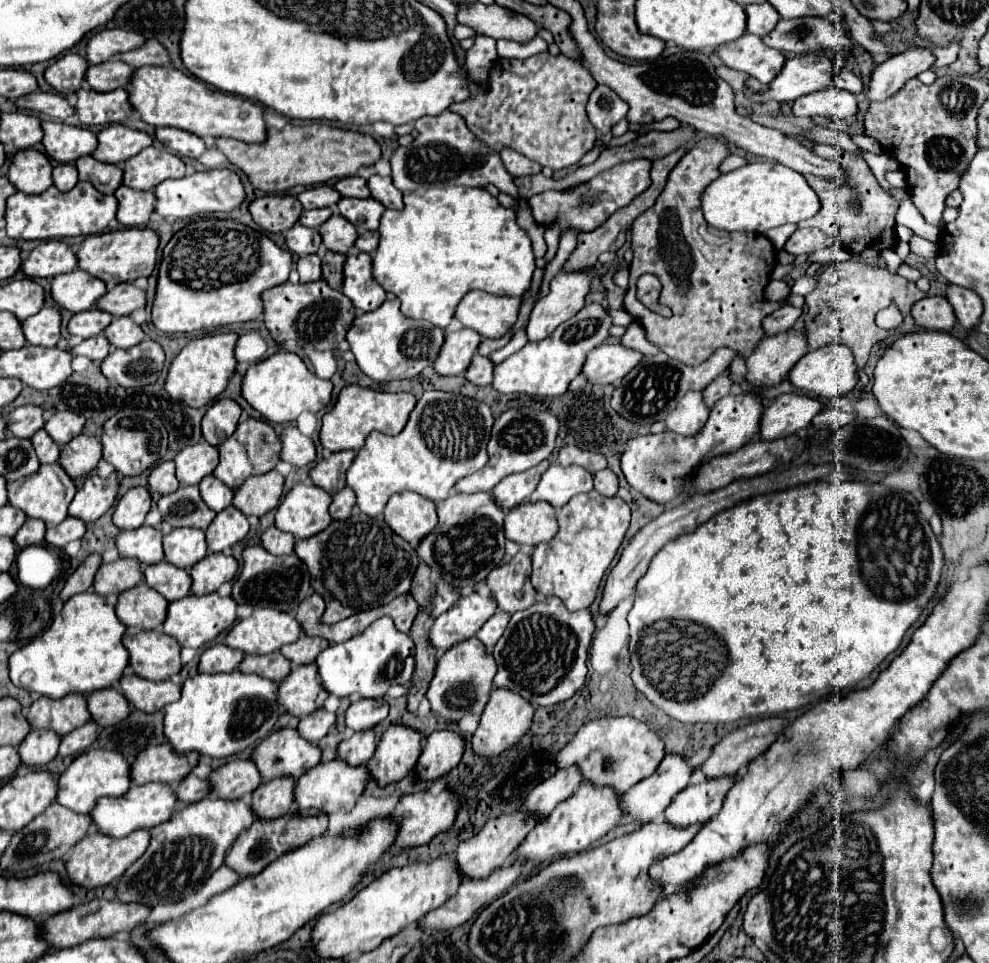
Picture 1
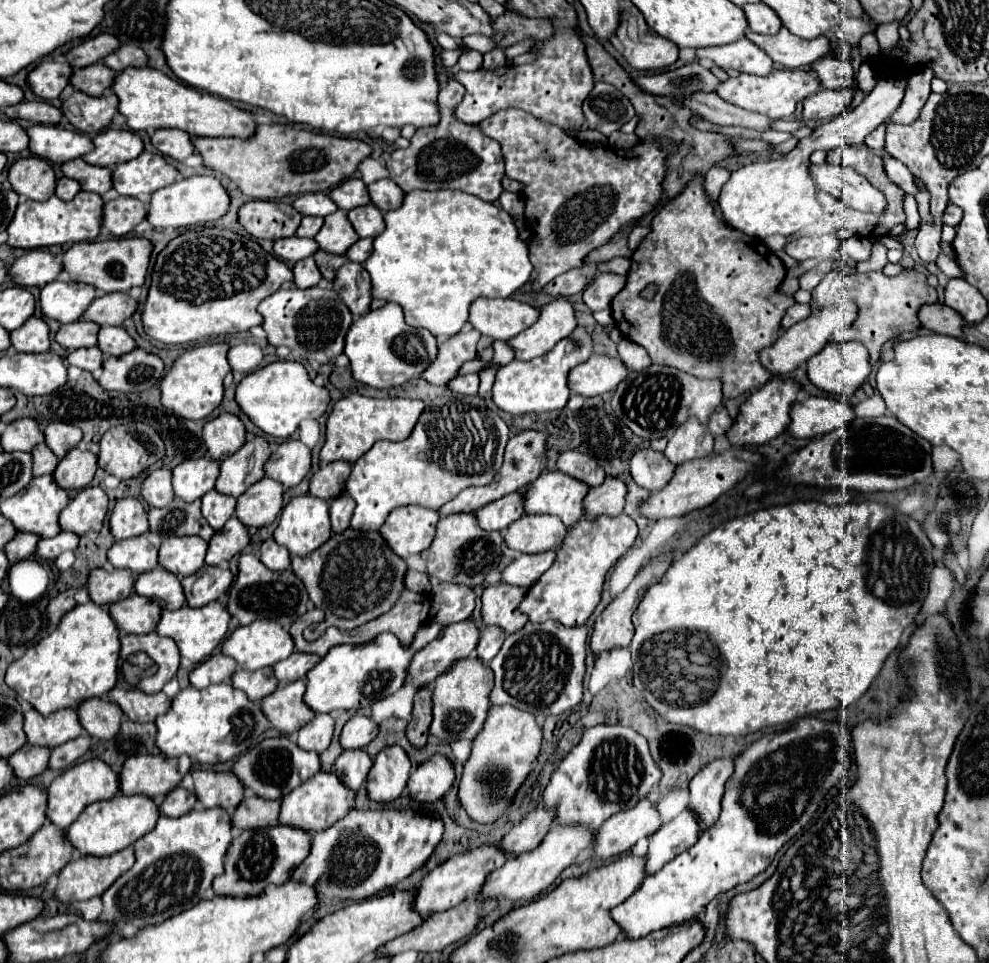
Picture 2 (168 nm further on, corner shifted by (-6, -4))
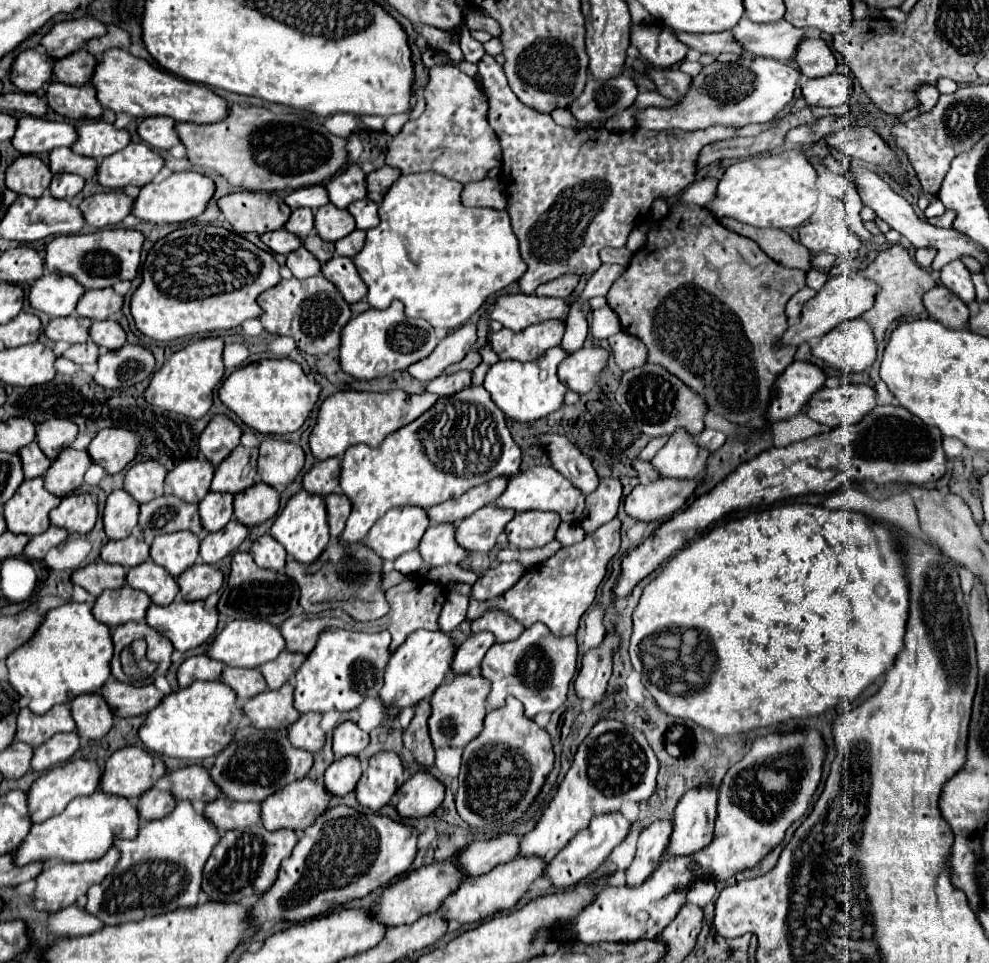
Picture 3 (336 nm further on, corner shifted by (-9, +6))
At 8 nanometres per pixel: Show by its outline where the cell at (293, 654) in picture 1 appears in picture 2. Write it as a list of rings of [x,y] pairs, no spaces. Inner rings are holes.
[[[294,651],[288,659],[278,661],[278,663],[274,665],[274,673],[276,673],[280,685],[284,687],[284,685],[290,683],[290,681],[304,679],[306,673],[308,673],[314,665],[318,665],[318,661],[320,661],[320,657],[314,655],[314,653],[298,653],[298,651]]]

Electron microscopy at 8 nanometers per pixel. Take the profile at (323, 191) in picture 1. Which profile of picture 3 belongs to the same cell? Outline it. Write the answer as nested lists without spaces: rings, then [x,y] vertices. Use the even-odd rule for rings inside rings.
[[[311,185],[311,187],[303,187],[303,189],[297,189],[291,195],[287,195],[285,197],[285,203],[291,209],[309,207],[309,209],[315,211],[315,209],[327,205],[329,203],[329,197],[327,197],[327,191],[325,191],[323,185]]]

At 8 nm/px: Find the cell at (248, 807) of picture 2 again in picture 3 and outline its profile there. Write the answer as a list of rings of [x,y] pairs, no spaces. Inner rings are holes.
[[[217,797],[205,805],[203,815],[219,829],[219,835],[231,829],[245,829],[259,821],[259,803],[235,803],[225,797]]]

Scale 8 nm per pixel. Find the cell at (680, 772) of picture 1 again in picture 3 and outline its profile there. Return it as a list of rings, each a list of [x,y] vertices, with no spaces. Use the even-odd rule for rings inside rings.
[[[607,813],[607,815],[597,815],[591,819],[589,827],[581,829],[569,843],[563,847],[551,861],[547,861],[547,867],[543,871],[545,877],[549,877],[551,885],[557,889],[569,889],[589,877],[613,851],[615,845],[619,845],[631,829],[631,823],[621,815],[621,813]]]

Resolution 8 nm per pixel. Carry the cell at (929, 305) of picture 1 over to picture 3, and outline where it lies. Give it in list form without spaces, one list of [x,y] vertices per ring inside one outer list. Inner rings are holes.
[[[937,285],[927,291],[923,297],[923,305],[933,319],[937,319],[949,329],[963,329],[969,321],[967,305],[943,285]]]

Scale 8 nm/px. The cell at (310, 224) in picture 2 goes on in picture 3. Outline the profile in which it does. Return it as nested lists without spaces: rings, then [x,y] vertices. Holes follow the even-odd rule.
[[[297,209],[291,211],[289,221],[285,223],[285,231],[305,239],[313,231],[313,211],[311,209]]]

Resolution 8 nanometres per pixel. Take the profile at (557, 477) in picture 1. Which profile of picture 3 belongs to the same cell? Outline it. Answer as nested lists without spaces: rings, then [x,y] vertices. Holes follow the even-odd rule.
[[[529,467],[527,471],[519,473],[517,477],[513,477],[507,485],[507,489],[495,499],[493,503],[499,509],[513,509],[515,513],[521,511],[531,511],[531,509],[539,509],[539,511],[555,511],[561,515],[563,521],[567,523],[577,523],[581,513],[583,513],[583,505],[585,505],[585,495],[581,491],[577,491],[577,487],[573,487],[559,471],[555,471],[553,467]]]

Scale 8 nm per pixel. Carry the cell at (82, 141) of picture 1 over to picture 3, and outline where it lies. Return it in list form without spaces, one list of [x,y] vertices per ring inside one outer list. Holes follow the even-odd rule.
[[[25,115],[17,121],[11,145],[23,155],[39,155],[55,147],[71,147],[75,139],[77,131],[71,123],[47,121]]]

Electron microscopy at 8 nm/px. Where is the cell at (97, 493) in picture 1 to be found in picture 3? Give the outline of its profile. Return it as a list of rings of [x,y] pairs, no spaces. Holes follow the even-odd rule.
[[[81,493],[81,495],[67,495],[61,499],[61,503],[49,513],[49,521],[53,527],[61,527],[79,535],[87,535],[97,519],[97,503],[93,495]]]

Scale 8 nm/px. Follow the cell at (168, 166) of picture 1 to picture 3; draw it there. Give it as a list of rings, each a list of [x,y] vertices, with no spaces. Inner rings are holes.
[[[129,143],[97,165],[97,181],[107,189],[123,189],[125,185],[143,187],[153,181],[163,165],[163,157],[147,145]]]

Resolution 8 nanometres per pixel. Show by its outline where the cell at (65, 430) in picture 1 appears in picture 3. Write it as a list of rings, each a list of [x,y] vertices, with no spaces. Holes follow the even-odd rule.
[[[49,419],[39,425],[37,443],[41,451],[53,461],[65,447],[69,447],[77,437],[77,425],[67,419]]]

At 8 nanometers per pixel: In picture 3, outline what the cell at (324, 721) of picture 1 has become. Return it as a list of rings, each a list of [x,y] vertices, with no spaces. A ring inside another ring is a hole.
[[[301,715],[287,733],[293,747],[311,751],[311,753],[319,751],[325,743],[325,733],[321,731],[319,721],[321,721],[321,715]]]

